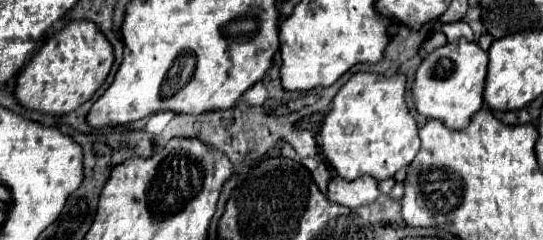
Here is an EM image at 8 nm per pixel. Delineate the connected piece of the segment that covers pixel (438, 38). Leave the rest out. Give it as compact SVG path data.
M437 30L437 32L431 32L431 34L425 38L425 42L421 44L421 50L423 50L425 54L431 54L431 52L437 50L439 46L443 46L445 42L447 42L445 34L443 34L441 30Z

